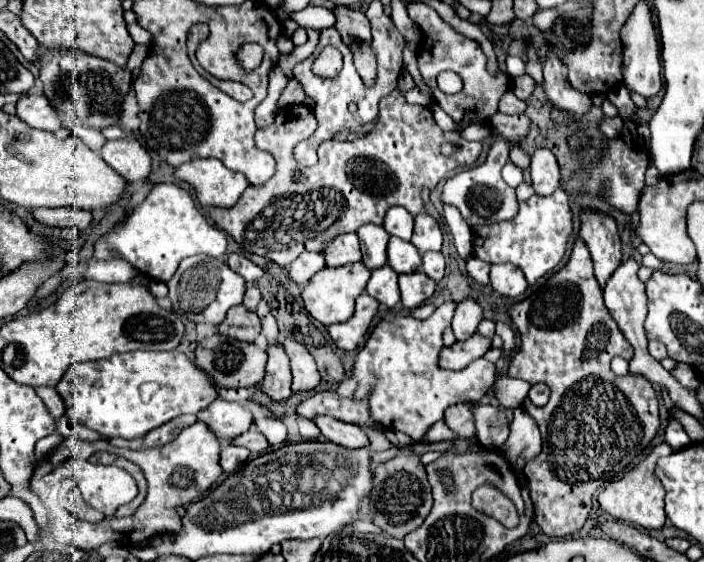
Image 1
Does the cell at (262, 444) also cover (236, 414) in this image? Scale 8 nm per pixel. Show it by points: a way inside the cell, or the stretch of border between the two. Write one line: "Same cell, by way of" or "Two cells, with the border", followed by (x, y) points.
Two cells, with the border (232, 443), (232, 441), (237, 436), (241, 436), (241, 434), (248, 432), (253, 426)

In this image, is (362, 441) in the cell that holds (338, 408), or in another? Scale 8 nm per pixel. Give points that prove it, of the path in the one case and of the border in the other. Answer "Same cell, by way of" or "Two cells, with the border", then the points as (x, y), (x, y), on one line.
Two cells, with the border (314, 421), (314, 419), (317, 416), (327, 415), (332, 416), (334, 419), (340, 420), (341, 422), (356, 424), (364, 428)

